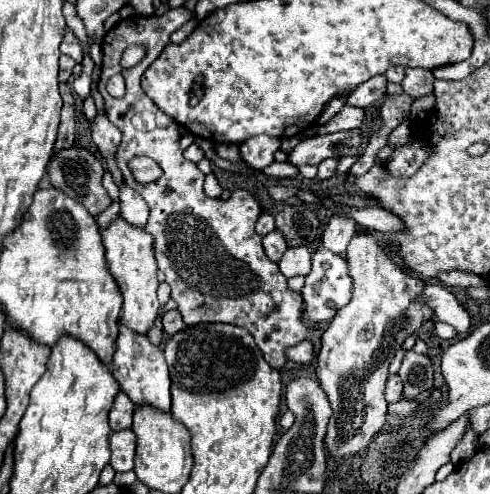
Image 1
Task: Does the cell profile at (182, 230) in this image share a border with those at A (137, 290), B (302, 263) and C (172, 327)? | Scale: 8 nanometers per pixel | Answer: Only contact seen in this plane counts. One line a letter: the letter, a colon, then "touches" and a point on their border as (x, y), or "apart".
A: touches (153, 246)
B: touches (281, 271)
C: touches (181, 317)

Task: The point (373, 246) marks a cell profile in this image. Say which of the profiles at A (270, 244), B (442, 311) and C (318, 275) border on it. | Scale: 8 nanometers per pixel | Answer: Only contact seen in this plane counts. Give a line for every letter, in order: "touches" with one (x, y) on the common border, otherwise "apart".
A: apart
B: touches (426, 304)
C: touches (352, 288)

